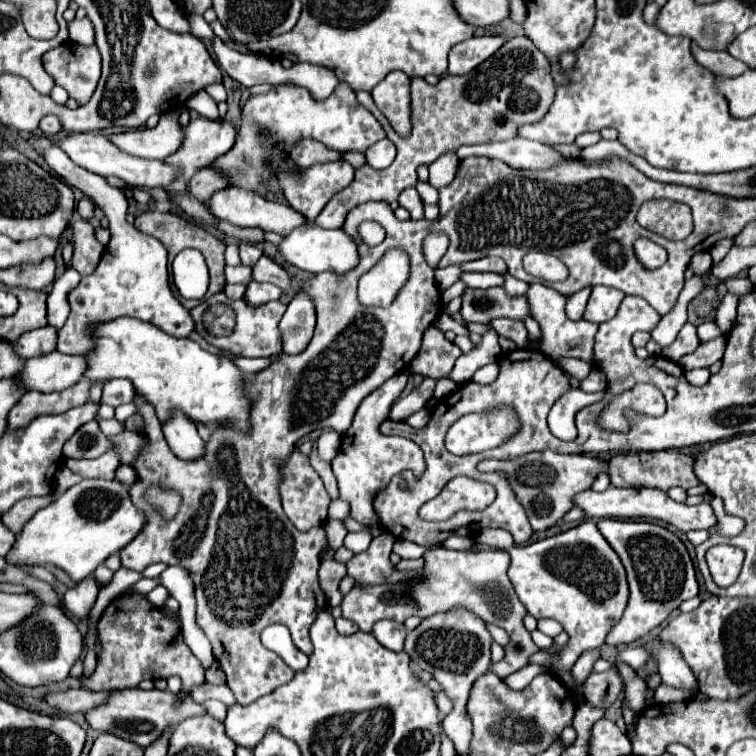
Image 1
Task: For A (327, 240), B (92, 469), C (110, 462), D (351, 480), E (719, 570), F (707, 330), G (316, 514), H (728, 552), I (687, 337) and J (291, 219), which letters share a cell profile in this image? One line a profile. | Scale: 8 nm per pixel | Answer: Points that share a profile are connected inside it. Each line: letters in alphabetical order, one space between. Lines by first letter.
A
B C
D
E H
F
G
I
J

